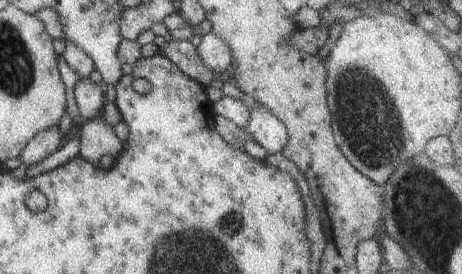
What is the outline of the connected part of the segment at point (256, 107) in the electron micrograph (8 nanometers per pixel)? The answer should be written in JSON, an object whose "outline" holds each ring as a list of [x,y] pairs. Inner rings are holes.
{"outline":[[[225,83],[223,94],[225,96],[243,101],[250,110],[250,119],[246,126],[248,140],[255,140],[267,150],[268,154],[276,154],[285,148],[287,144],[287,129],[281,120],[277,120],[269,108],[261,106],[259,102],[251,100],[247,94],[237,90],[235,85]]]}

